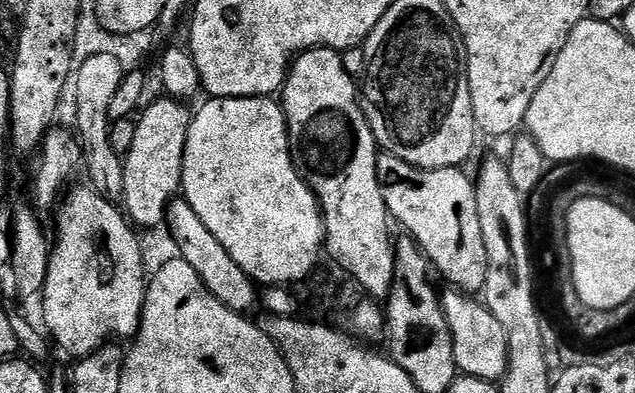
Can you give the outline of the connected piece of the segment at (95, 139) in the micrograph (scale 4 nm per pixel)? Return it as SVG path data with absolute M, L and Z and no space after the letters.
M110 53L97 54L77 64L76 74L72 79L72 95L74 91L74 115L78 118L76 135L80 140L84 165L90 169L89 182L107 197L121 196L124 185L123 156L112 149L110 140L111 121L108 117L108 108L111 107L112 97L120 89L124 76L123 60Z

